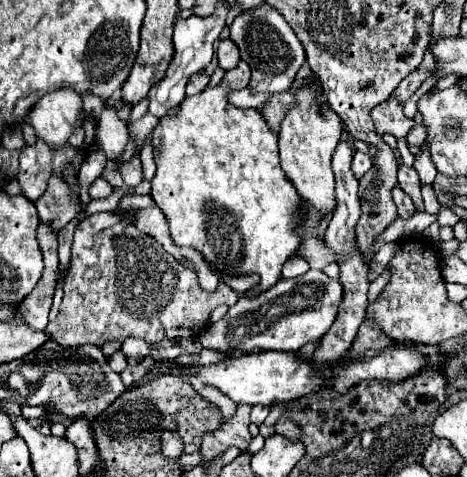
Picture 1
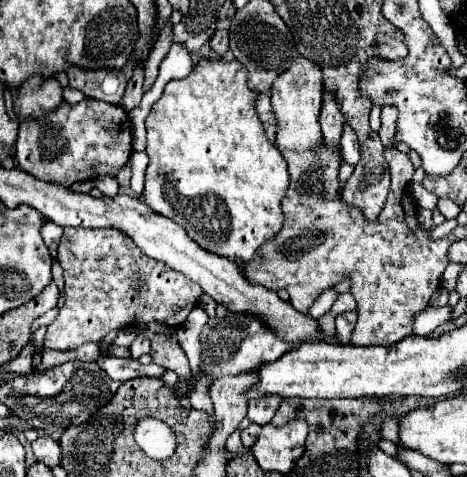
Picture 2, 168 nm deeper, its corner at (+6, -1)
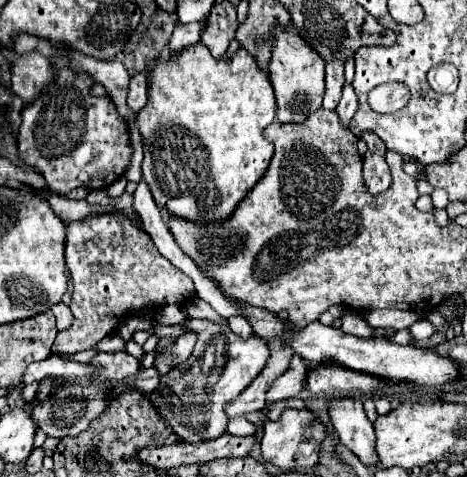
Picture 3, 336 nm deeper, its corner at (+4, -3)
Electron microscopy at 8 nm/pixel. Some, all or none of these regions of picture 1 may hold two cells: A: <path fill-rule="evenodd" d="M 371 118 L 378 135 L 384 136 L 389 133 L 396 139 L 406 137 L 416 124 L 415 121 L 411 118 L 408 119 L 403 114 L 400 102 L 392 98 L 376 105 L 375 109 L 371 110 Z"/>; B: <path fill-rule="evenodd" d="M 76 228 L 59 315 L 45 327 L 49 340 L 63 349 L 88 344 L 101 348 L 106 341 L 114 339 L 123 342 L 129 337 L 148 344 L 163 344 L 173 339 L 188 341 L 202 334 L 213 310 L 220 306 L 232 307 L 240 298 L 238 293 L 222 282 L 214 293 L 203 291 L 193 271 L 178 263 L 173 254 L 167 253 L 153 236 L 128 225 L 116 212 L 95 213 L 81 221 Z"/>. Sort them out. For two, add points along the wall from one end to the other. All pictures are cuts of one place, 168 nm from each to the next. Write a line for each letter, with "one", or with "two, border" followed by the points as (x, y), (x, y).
A: one
B: one

